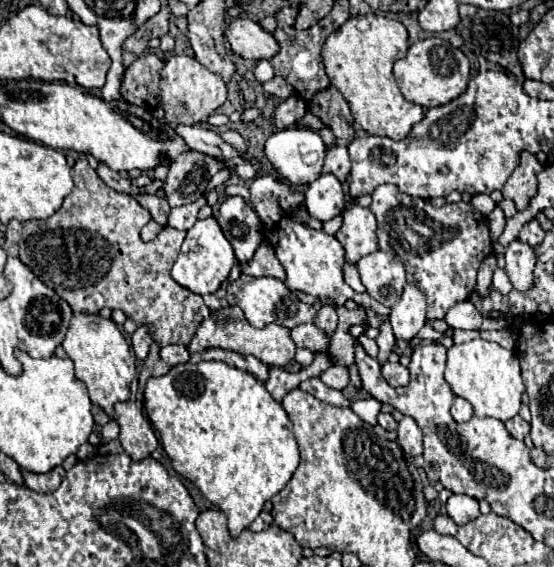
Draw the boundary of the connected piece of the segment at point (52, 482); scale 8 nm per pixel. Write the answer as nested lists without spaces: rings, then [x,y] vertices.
[[[61,466],[53,468],[51,472],[45,472],[45,474],[33,474],[33,472],[23,470],[25,486],[31,488],[31,490],[35,490],[35,492],[43,492],[43,494],[55,492],[59,488],[63,476],[65,476],[65,470]]]

